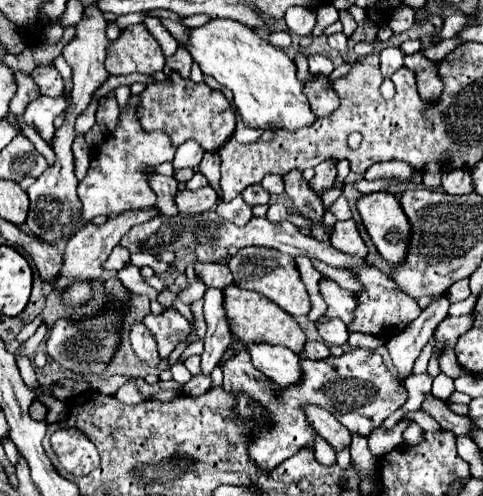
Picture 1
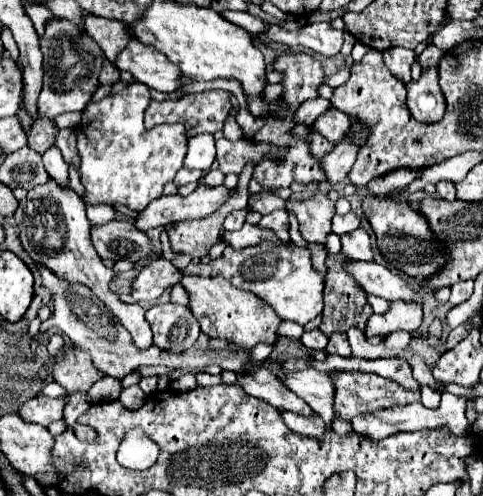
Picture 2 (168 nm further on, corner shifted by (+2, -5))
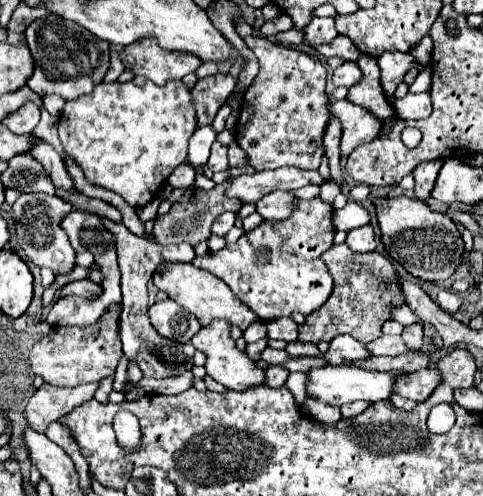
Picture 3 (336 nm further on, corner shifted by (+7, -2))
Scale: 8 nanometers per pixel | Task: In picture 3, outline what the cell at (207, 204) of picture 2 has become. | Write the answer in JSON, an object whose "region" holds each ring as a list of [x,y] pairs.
{"region":[[[284,166],[278,170],[264,170],[252,176],[240,174],[230,180],[226,188],[226,196],[238,198],[242,204],[256,204],[264,194],[274,190],[292,190],[302,188],[306,184],[322,184],[324,178],[318,170],[300,170],[292,166]]]}

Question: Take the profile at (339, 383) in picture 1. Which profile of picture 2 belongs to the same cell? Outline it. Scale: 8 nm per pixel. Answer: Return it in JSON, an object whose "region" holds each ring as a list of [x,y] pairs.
{"region":[[[333,373],[335,383],[335,413],[351,421],[359,413],[373,413],[377,409],[387,409],[393,405],[407,405],[421,399],[421,391],[411,391],[391,379],[383,379],[375,373]]]}

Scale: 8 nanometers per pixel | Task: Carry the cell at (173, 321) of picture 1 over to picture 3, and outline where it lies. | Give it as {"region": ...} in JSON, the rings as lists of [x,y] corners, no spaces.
{"region":[[[170,298],[164,302],[152,304],[148,310],[148,316],[158,334],[182,344],[190,342],[192,336],[202,328],[200,322],[190,312],[186,312]]]}

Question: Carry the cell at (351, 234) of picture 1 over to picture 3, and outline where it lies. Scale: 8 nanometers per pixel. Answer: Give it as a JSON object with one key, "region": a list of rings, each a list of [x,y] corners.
{"region":[[[360,226],[348,232],[346,244],[352,252],[372,252],[376,248],[372,226]]]}

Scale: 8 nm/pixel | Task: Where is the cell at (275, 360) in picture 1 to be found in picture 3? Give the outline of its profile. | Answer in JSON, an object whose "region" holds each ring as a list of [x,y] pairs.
{"region":[[[322,366],[322,368],[312,368],[306,372],[306,394],[312,400],[326,402],[330,406],[340,408],[346,402],[356,402],[356,400],[368,400],[368,402],[378,402],[386,400],[392,396],[392,380],[400,372],[370,372],[362,370],[356,366]]]}

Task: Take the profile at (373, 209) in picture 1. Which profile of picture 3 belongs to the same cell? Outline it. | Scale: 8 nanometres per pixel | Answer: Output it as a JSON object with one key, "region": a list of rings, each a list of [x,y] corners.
{"region":[[[408,196],[374,198],[374,206],[386,252],[412,276],[426,282],[440,282],[450,278],[452,272],[460,266],[464,242],[448,214],[430,210],[426,202]]]}

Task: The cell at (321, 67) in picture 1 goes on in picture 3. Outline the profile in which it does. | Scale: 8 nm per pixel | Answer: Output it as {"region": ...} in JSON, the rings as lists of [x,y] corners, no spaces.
{"region":[[[346,60],[342,66],[338,66],[338,68],[334,68],[334,74],[332,74],[332,82],[334,82],[334,86],[352,86],[352,84],[356,84],[358,80],[360,80],[360,68],[356,66],[356,62],[350,62],[350,60]]]}

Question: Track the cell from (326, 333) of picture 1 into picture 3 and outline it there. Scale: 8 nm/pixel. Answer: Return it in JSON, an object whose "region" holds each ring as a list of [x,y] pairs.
{"region":[[[344,334],[344,336],[332,338],[332,342],[324,354],[324,360],[328,364],[340,366],[342,360],[364,360],[368,356],[370,356],[370,352],[364,348],[362,342],[354,340],[350,334]]]}

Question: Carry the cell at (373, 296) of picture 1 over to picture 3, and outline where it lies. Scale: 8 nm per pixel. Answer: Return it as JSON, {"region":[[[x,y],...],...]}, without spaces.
{"region":[[[410,324],[410,326],[404,326],[404,332],[402,332],[402,338],[406,340],[406,344],[408,346],[412,346],[412,348],[422,348],[422,344],[424,344],[424,332],[422,332],[422,324]]]}

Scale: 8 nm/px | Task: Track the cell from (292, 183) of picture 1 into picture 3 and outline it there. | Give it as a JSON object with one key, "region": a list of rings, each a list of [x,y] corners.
{"region":[[[238,20],[238,34],[254,52],[260,72],[244,94],[236,136],[250,158],[250,166],[260,170],[276,170],[296,166],[302,170],[318,170],[322,158],[322,134],[330,120],[326,96],[326,68],[314,56],[274,44],[266,38],[250,36],[250,24]]]}

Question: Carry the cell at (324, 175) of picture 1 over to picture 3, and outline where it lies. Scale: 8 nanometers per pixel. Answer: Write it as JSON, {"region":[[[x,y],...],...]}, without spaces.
{"region":[[[346,100],[330,102],[328,110],[342,122],[342,142],[340,142],[342,160],[346,160],[348,154],[356,150],[356,146],[372,142],[382,130],[382,124],[376,116]]]}

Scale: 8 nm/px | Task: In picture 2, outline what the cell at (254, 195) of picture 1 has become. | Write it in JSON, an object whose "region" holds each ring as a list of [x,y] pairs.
{"region":[[[267,191],[257,193],[257,195],[251,195],[249,197],[249,203],[261,215],[269,215],[269,213],[273,213],[277,209],[285,209],[285,201],[279,195],[273,195],[273,193],[267,193]]]}

